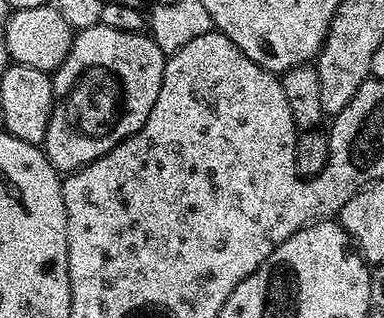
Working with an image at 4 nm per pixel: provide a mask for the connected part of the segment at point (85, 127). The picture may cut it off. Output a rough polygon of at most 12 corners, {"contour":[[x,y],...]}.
{"contour":[[78,32],[51,75],[56,171],[145,125],[166,64],[150,34]]}

